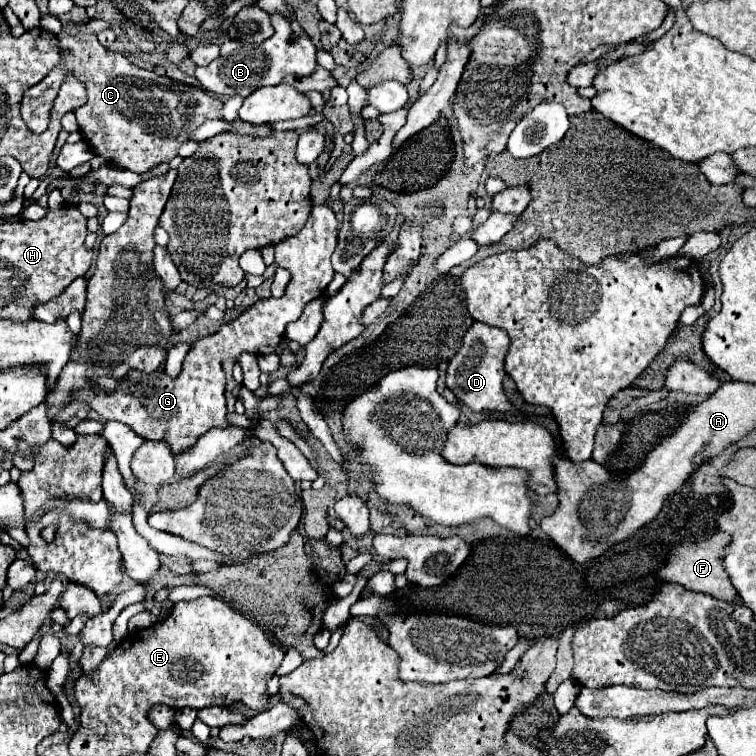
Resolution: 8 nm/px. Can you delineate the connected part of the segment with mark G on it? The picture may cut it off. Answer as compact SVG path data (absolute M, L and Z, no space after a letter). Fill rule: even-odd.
M313 206L309 220L299 230L299 234L283 238L279 244L275 244L275 263L293 274L285 294L281 298L259 300L237 320L223 324L219 332L197 340L197 344L187 352L177 378L167 376L165 370L157 370L155 374L149 374L149 378L137 376L137 382L125 382L113 392L105 392L103 388L85 388L73 390L71 396L89 402L91 408L97 410L105 420L117 420L131 426L131 430L145 440L167 440L173 454L195 444L195 438L199 438L207 430L215 426L227 426L225 374L221 368L223 358L239 358L241 352L275 352L281 338L285 338L285 326L301 316L307 302L311 302L313 298L321 298L325 288L333 280L331 254L337 246L337 228L337 216L329 206Z

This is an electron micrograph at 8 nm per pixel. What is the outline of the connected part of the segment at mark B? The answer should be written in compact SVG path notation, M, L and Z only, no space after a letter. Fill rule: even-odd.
M279 12L271 14L271 24L275 28L275 34L261 44L245 44L237 40L227 40L225 44L221 44L219 58L211 62L209 66L195 70L195 78L199 80L199 84L205 90L215 92L219 96L233 96L233 94L249 96L261 86L281 84L285 76L303 78L307 74L313 74L317 66L317 60L315 60L317 50L311 38L309 36L295 38L289 26L289 20Z

